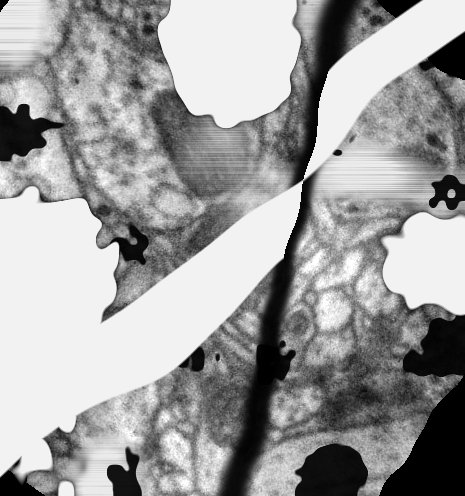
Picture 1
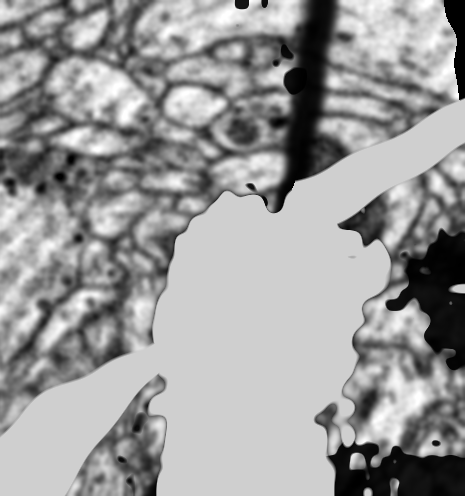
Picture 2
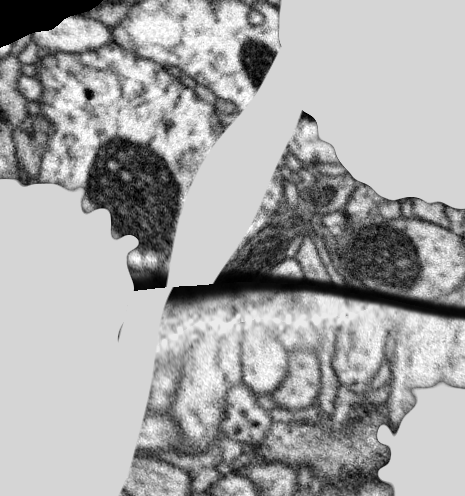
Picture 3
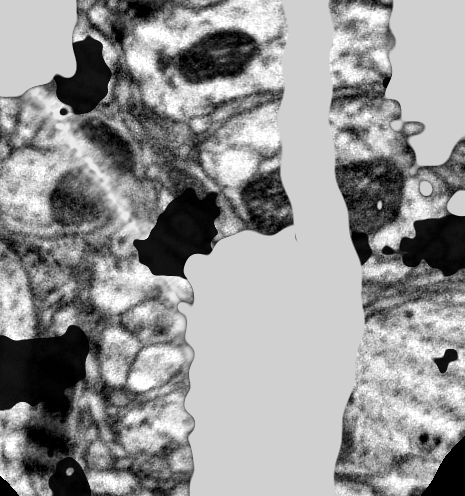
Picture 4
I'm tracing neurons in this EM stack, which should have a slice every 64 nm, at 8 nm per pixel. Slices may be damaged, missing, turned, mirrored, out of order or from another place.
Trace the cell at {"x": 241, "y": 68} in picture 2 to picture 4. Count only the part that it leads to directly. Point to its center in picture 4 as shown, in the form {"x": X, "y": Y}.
{"x": 118, "y": 350}

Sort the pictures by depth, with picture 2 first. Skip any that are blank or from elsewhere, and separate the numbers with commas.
2, 3, 1, 4

